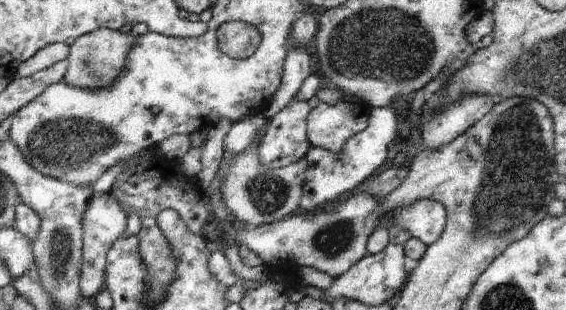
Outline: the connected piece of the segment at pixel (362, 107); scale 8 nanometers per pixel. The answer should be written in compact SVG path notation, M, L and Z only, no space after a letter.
M341 99L336 105L320 102L308 114L308 141L312 146L340 155L345 141L368 127L369 108L359 99Z

